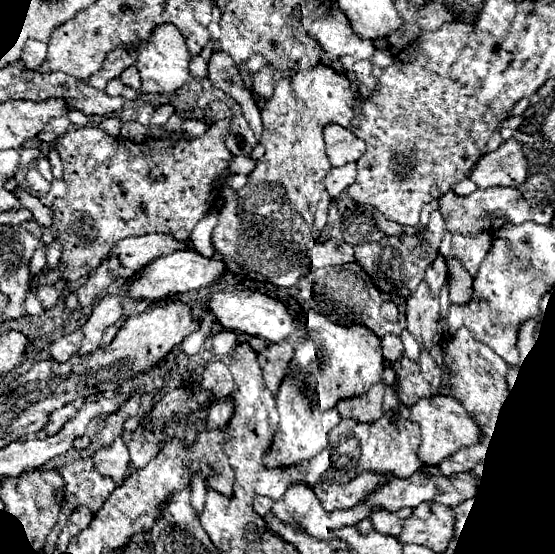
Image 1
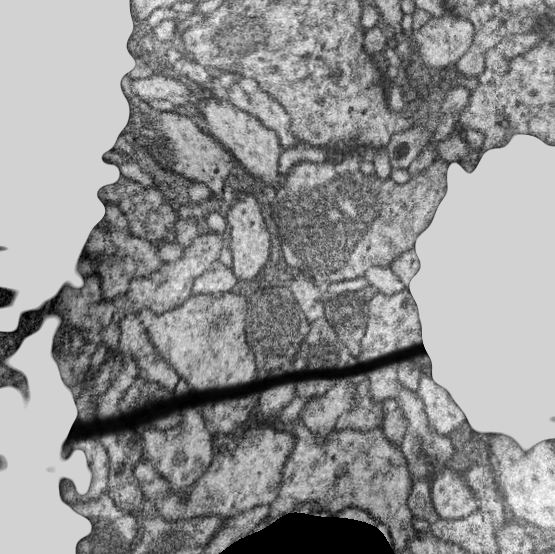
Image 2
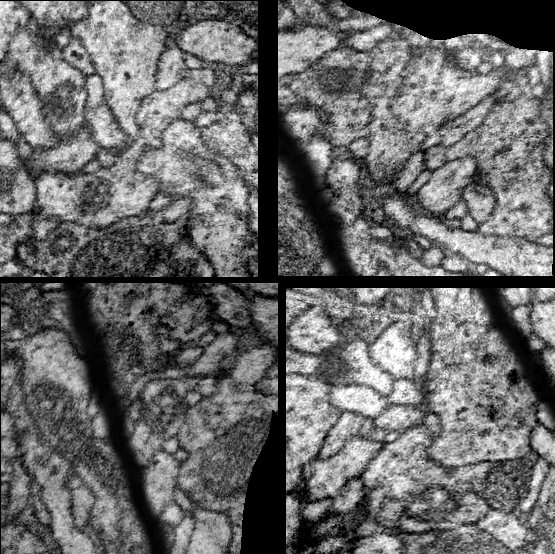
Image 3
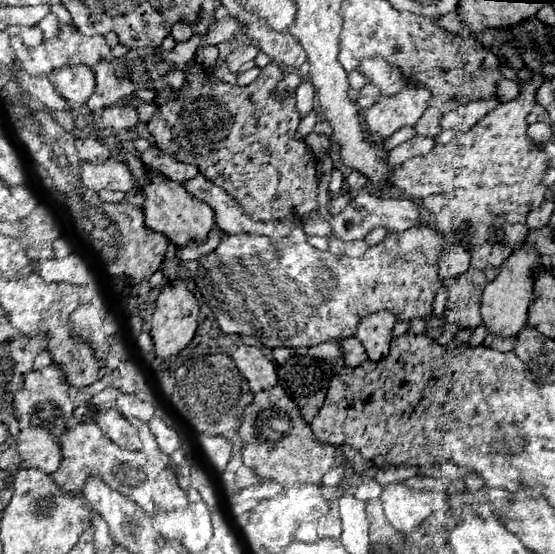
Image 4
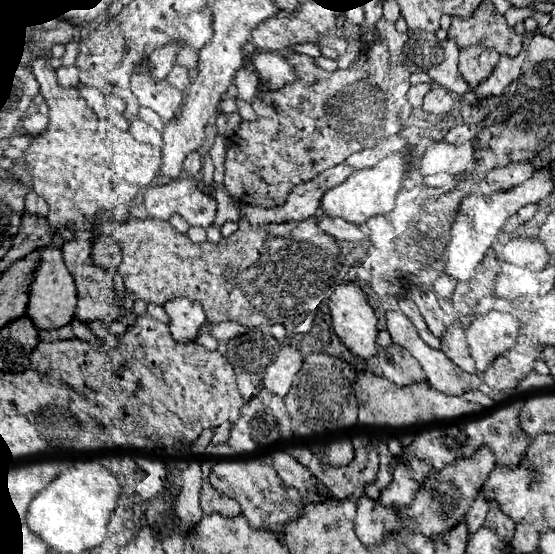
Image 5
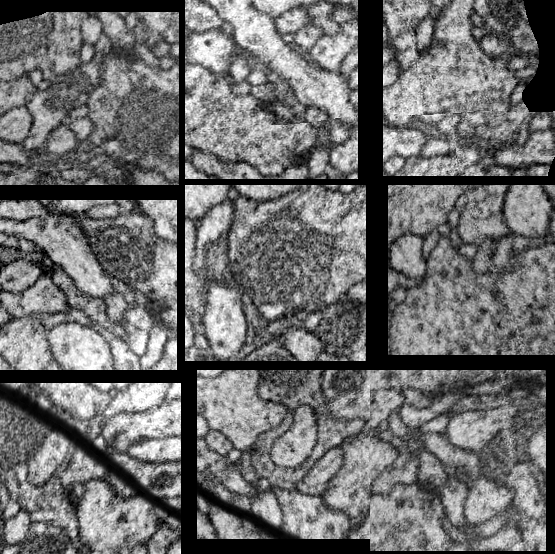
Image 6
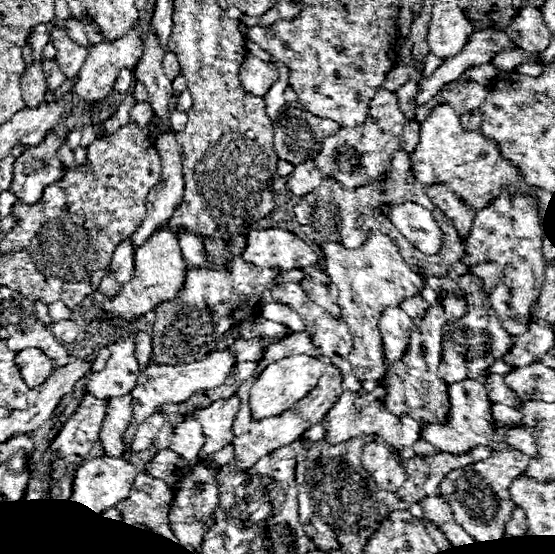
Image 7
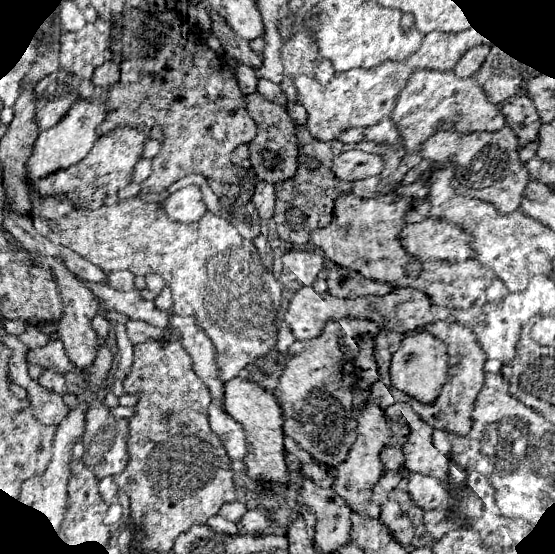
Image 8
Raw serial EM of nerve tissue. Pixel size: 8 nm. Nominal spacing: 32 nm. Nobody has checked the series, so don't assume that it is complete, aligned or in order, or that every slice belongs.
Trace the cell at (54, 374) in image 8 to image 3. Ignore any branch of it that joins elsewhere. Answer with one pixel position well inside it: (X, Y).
(459, 209)

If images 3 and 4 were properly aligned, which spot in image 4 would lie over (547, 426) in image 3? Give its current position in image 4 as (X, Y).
(366, 350)

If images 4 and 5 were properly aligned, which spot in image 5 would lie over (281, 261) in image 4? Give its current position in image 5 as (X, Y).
(261, 246)

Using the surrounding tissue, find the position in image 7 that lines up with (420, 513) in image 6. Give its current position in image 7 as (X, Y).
(516, 92)

